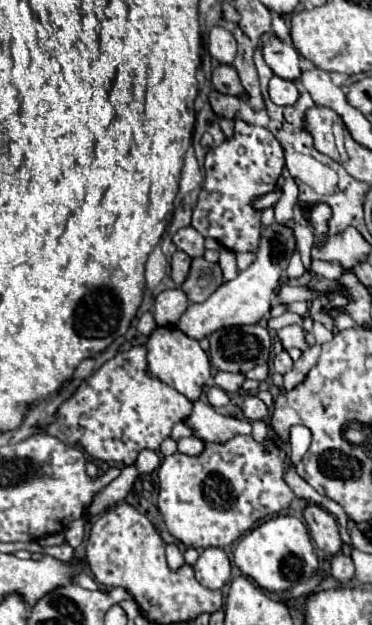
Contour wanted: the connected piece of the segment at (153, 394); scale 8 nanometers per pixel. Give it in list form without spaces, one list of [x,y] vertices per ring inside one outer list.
[[[132,347],[106,361],[98,371],[84,379],[74,397],[60,405],[56,421],[48,425],[46,433],[68,445],[82,445],[94,459],[130,465],[142,449],[158,451],[172,427],[186,421],[190,413],[192,401],[150,375],[146,347]]]

